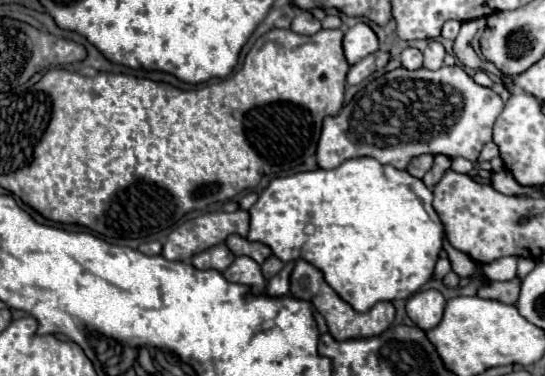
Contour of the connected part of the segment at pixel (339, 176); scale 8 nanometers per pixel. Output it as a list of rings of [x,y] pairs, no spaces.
[[[354,158],[354,160],[346,160],[344,164],[340,164],[334,170],[312,170],[312,172],[300,172],[294,176],[284,176],[284,178],[274,178],[268,188],[260,194],[260,198],[256,200],[256,204],[250,208],[250,232],[248,232],[248,240],[250,242],[262,242],[266,244],[274,256],[278,256],[284,264],[292,262],[292,260],[306,260],[312,266],[316,266],[322,274],[324,280],[332,286],[332,290],[346,300],[356,312],[368,312],[374,304],[384,302],[384,300],[396,300],[396,298],[410,298],[418,288],[422,288],[434,272],[436,260],[438,260],[438,252],[442,248],[442,234],[444,234],[444,226],[436,214],[436,210],[432,208],[432,190],[424,186],[422,180],[410,176],[404,170],[398,170],[394,166],[384,166],[374,158]]]

